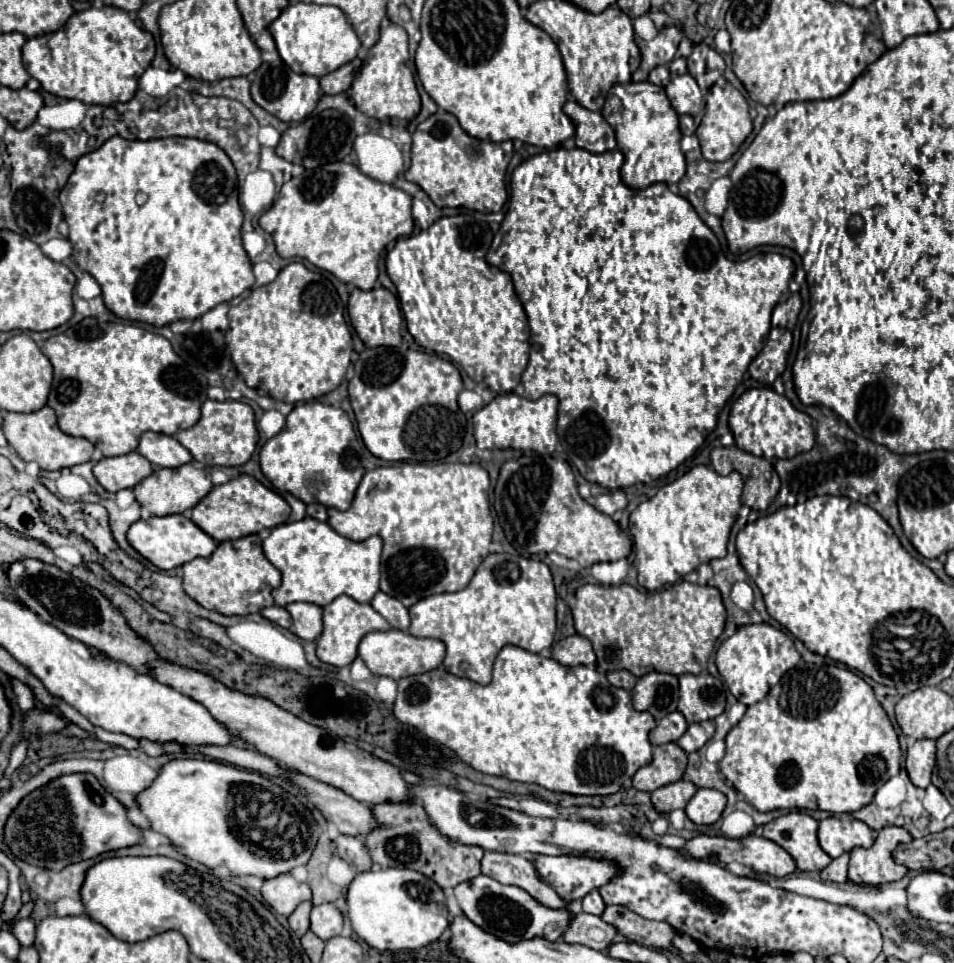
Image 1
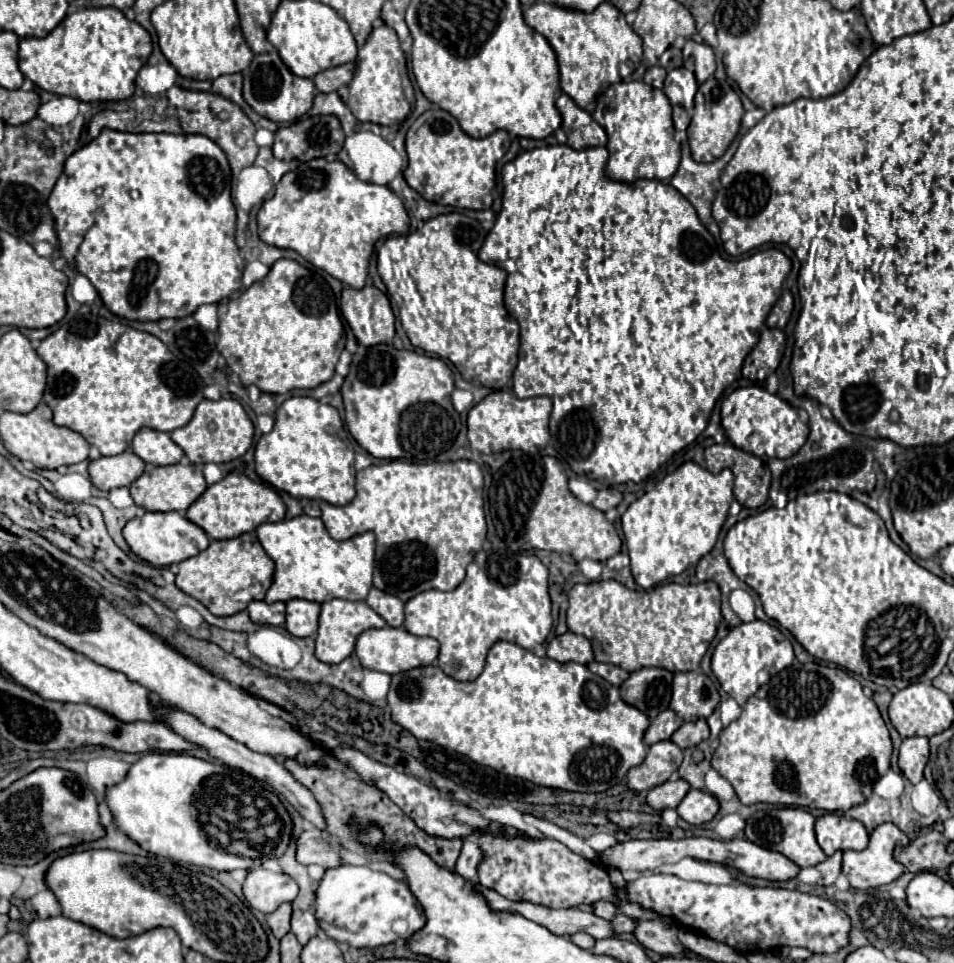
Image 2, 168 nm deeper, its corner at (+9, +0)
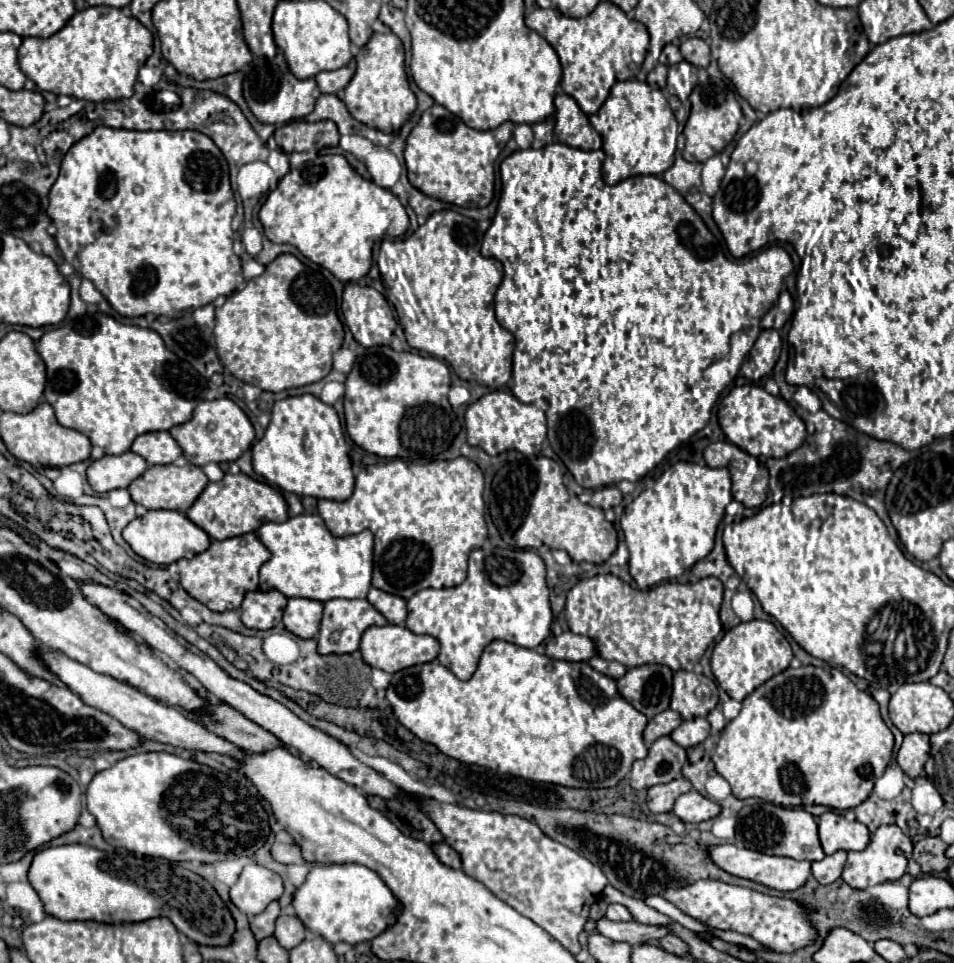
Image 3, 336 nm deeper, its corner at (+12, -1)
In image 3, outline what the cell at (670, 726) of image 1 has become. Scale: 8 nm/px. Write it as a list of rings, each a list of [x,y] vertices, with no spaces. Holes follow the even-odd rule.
[[[666,709],[666,711],[658,713],[652,721],[648,721],[648,725],[644,729],[646,745],[650,747],[656,739],[660,739],[664,735],[670,735],[680,723],[682,723],[682,717],[676,711],[672,711],[672,709]]]

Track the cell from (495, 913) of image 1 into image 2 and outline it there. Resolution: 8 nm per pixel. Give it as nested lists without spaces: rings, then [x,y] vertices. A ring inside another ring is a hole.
[[[483,890],[489,906],[493,910],[515,910],[525,918],[549,928],[553,934],[569,938],[577,932],[587,932],[593,938],[611,938],[615,936],[609,920],[595,916],[593,912],[583,912],[577,908],[569,910],[547,910],[545,906],[535,906],[531,902],[507,902],[507,898],[499,894],[491,894],[491,890]]]

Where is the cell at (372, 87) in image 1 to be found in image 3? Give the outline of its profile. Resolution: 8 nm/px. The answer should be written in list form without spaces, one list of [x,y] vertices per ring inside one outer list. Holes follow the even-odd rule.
[[[390,31],[374,33],[370,41],[364,47],[360,47],[356,63],[356,73],[348,83],[344,95],[344,103],[350,115],[368,127],[380,129],[384,133],[398,133],[416,109],[416,95],[412,93],[408,85],[408,75],[404,71],[402,41]]]

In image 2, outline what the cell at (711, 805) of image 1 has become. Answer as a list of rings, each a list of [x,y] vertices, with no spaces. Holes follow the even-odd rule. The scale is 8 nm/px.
[[[689,790],[677,806],[679,816],[689,824],[703,824],[715,818],[719,812],[719,800],[701,790]]]

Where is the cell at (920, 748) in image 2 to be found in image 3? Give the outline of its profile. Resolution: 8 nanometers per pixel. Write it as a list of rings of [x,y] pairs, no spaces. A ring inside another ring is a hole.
[[[910,733],[904,735],[904,743],[896,755],[896,761],[910,779],[916,779],[924,773],[924,763],[928,761],[928,755],[930,755],[928,735]]]

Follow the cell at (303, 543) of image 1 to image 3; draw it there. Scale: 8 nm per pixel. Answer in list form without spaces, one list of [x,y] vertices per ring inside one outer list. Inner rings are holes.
[[[296,515],[284,523],[264,523],[258,529],[258,539],[272,553],[272,557],[260,567],[260,589],[262,591],[280,591],[284,597],[306,597],[316,601],[330,601],[336,597],[342,599],[364,599],[370,591],[372,577],[372,531],[362,531],[358,535],[334,537],[320,515]]]

